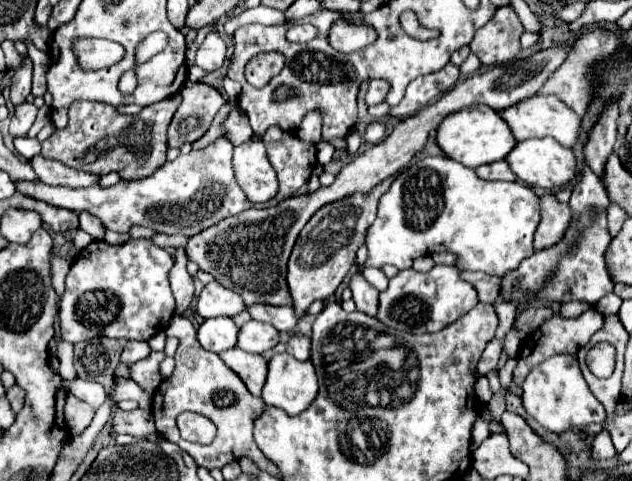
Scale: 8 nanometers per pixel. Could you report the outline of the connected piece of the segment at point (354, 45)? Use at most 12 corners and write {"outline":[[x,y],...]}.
{"outline":[[338,21],[328,39],[336,51],[356,51],[376,39],[372,27]]}

